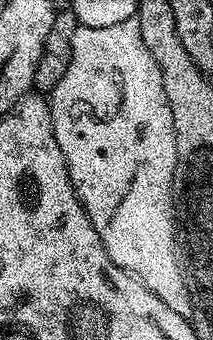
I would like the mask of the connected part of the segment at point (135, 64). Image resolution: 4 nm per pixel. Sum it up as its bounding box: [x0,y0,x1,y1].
[50,19,192,318]

